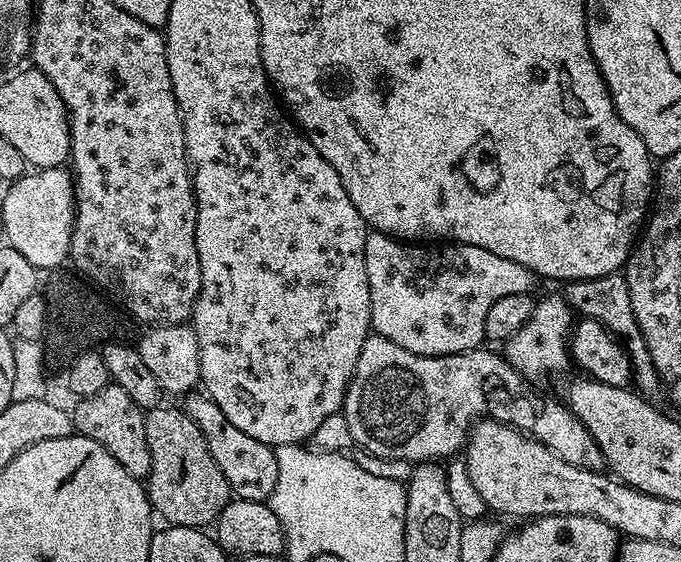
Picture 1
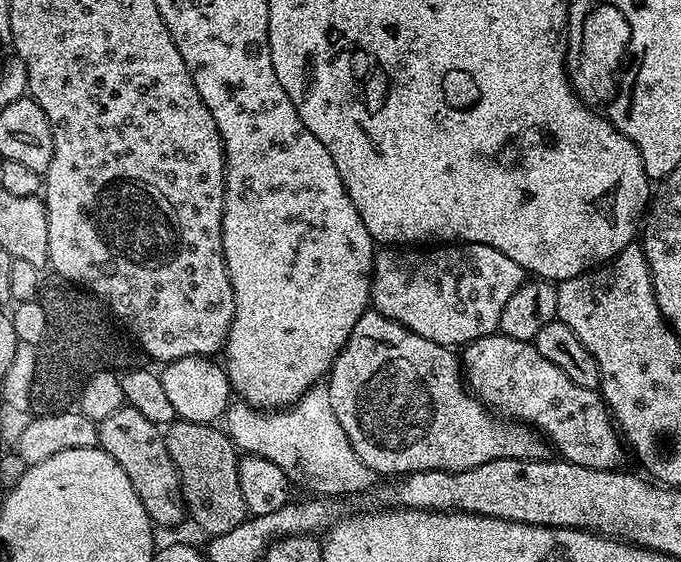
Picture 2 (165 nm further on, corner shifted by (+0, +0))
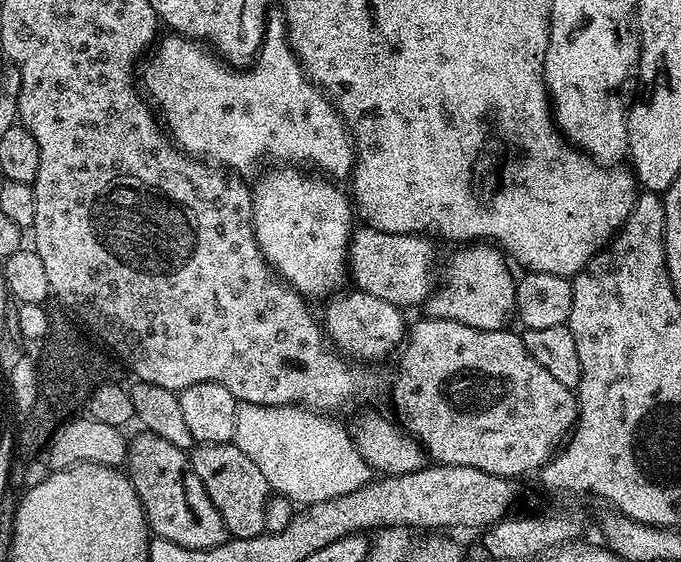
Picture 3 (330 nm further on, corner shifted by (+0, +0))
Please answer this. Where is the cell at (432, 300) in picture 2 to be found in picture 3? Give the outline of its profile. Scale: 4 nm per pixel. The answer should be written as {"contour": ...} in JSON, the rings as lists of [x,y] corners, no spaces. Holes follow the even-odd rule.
{"contour":[[[472,242],[457,248],[460,249],[444,268],[444,285],[439,285],[424,301],[423,311],[428,316],[462,322],[478,330],[507,329],[516,316],[517,277],[508,269],[505,253],[488,242]]]}

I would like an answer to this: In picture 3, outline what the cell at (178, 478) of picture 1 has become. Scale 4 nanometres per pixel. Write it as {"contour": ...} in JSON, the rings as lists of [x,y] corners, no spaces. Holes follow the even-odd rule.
{"contour":[[[234,442],[196,444],[190,459],[194,474],[202,478],[202,486],[206,486],[206,494],[210,494],[210,502],[218,510],[229,537],[241,540],[264,535],[270,489],[262,470],[258,470]]]}

